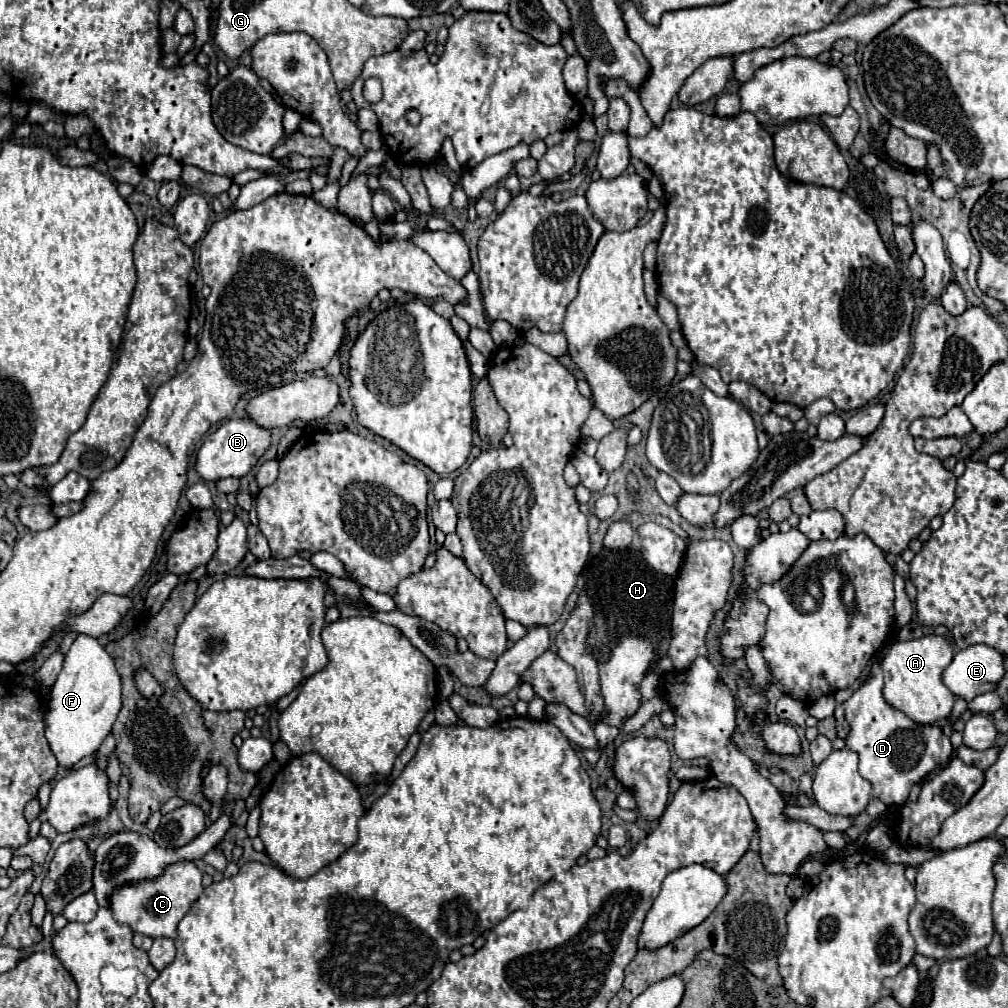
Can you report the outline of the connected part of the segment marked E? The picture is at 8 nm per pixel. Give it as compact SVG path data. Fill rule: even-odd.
M971 645L957 651L941 679L955 697L971 701L981 693L995 691L1003 675L1005 667L1003 655L999 651L993 647Z

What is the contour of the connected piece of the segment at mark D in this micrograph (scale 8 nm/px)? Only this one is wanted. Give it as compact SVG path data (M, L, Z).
M879 661L871 665L867 681L843 703L845 719L851 725L847 747L859 753L859 773L873 785L873 797L885 805L901 805L907 801L911 787L937 771L953 755L949 737L935 725L911 721L901 711L887 705L883 699L883 671Z

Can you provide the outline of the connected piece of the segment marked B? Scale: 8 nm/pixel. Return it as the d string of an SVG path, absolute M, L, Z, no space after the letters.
M249 417L231 419L203 441L201 449L197 451L195 471L205 481L219 481L225 477L243 477L253 469L257 459L267 451L269 443L271 443L271 433L259 427L257 423L253 423Z

